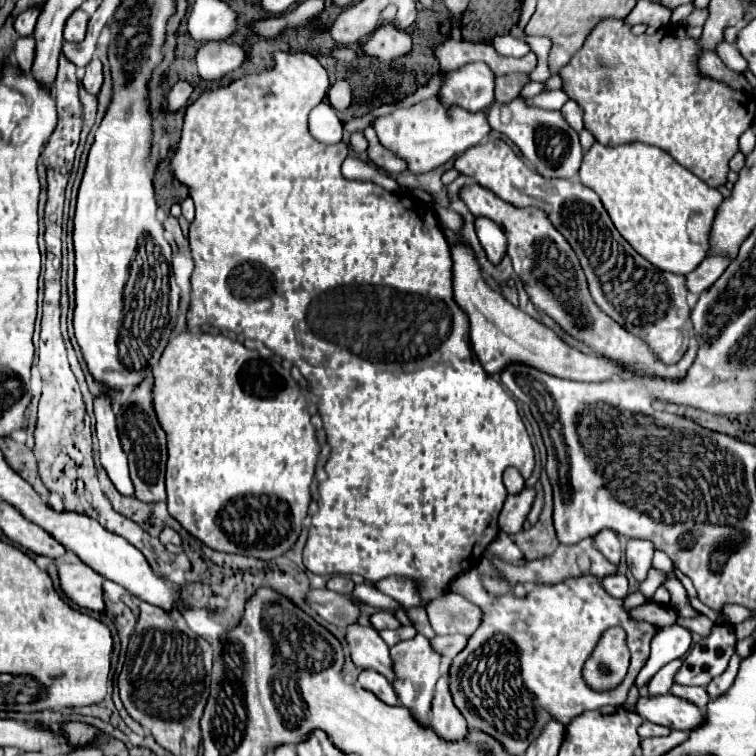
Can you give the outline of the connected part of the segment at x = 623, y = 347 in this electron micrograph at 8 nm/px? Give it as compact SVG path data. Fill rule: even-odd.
M470 184L460 188L458 196L474 216L486 216L502 226L502 230L508 236L508 256L512 258L518 278L524 282L530 300L534 302L536 308L552 316L566 332L588 344L594 352L624 362L634 374L656 374L662 378L682 378L686 374L688 366L696 358L698 344L692 340L684 358L672 366L664 366L662 362L658 362L650 352L650 348L640 338L626 332L620 324L616 324L594 304L588 292L586 276L582 272L582 266L574 250L566 242L566 238L560 236L560 232L552 226L552 222L548 222L548 214L544 210L536 206L516 208L500 200L496 194L492 194L480 184Z

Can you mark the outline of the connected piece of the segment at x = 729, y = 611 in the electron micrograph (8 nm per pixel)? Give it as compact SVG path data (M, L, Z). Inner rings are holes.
M726 604L726 606L724 606L724 612L722 612L722 614L724 614L724 618L726 618L726 620L728 620L728 622L734 626L740 624L752 615L749 609L736 604Z

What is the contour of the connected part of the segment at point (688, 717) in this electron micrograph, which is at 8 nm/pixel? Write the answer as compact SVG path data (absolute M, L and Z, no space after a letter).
M674 694L640 698L636 704L636 710L640 712L642 718L650 722L656 722L674 730L684 730L684 732L690 732L704 722L704 712L698 706Z

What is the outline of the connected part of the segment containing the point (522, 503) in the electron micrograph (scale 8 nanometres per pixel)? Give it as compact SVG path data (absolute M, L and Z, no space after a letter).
M525 488L518 495L508 495L504 508L500 512L500 530L504 530L506 534L516 534L524 528L526 516L530 512L534 502L536 492L534 488Z

